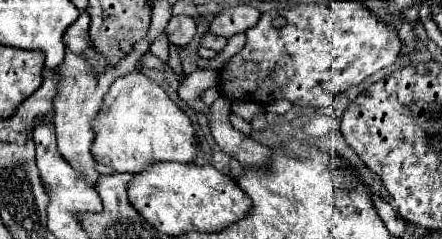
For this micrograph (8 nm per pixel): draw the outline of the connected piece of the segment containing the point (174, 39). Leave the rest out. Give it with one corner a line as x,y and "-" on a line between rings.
173,16
165,30
171,44
187,46
195,36
195,20
189,16

